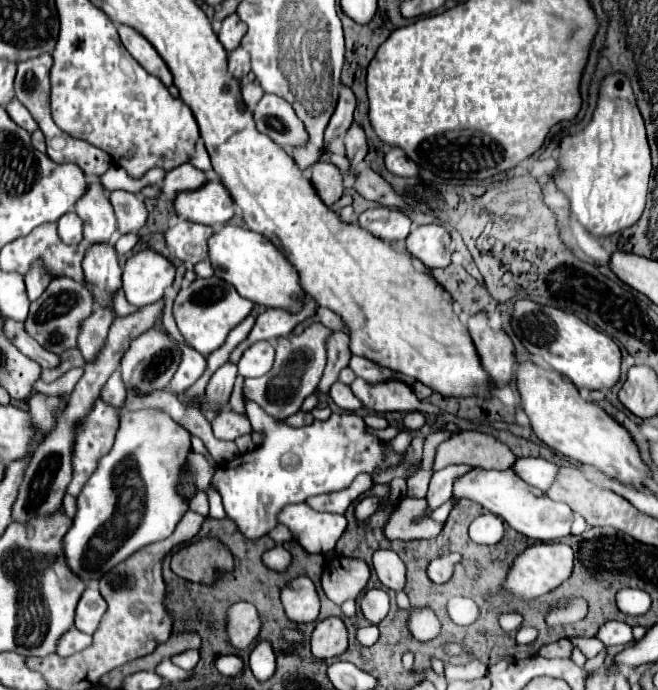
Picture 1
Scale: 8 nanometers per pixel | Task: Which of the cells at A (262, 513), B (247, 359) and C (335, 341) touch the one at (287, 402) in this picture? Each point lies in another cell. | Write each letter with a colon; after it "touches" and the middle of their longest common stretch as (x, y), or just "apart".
A: touches (262, 408)
B: touches (270, 368)
C: touches (325, 357)

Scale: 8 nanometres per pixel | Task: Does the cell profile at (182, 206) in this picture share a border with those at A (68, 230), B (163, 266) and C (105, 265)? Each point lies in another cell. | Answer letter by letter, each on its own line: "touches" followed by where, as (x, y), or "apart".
A: apart
B: apart
C: apart

